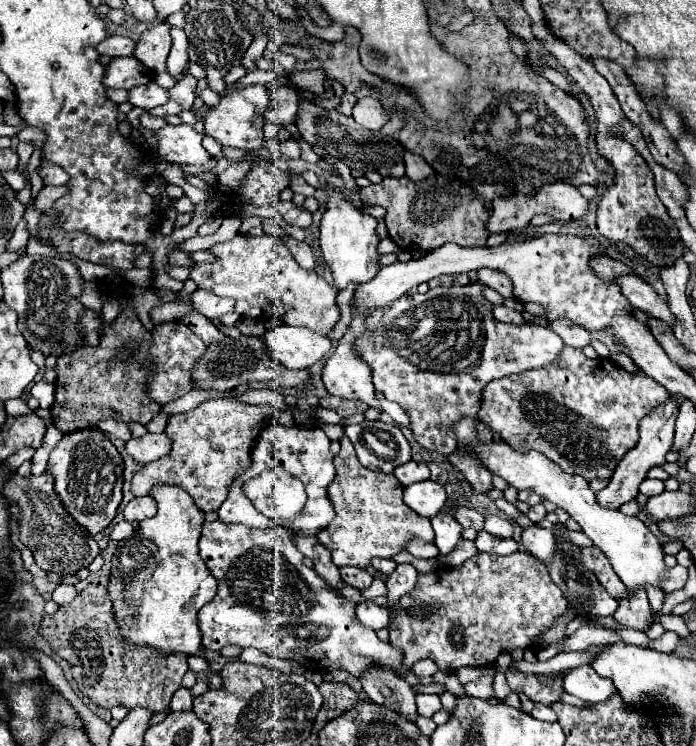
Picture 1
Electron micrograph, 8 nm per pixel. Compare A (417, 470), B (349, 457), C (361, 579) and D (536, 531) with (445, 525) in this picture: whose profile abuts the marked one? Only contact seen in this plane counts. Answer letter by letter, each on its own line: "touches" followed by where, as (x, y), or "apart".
A: apart
B: touches (432, 529)
C: apart
D: apart

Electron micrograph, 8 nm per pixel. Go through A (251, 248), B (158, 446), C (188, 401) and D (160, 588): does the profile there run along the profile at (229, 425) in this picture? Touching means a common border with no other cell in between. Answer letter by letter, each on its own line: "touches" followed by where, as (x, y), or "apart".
A: apart
B: touches (165, 453)
C: touches (200, 403)
D: touches (182, 489)

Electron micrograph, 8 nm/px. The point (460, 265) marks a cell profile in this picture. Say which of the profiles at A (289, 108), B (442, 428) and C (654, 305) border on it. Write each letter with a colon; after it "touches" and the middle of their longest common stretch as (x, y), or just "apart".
A: apart
B: touches (391, 303)
C: touches (623, 295)

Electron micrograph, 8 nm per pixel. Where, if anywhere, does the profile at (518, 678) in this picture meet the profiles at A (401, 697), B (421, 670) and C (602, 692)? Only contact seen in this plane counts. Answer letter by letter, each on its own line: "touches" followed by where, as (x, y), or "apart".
A: apart
B: apart
C: touches (561, 682)

